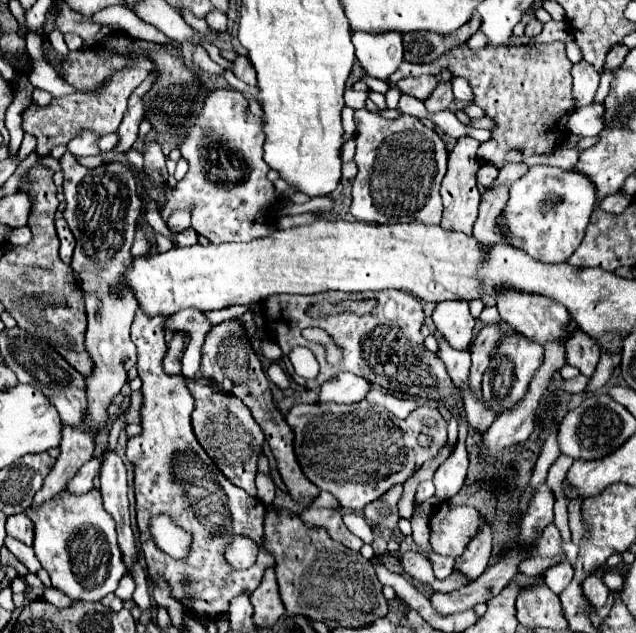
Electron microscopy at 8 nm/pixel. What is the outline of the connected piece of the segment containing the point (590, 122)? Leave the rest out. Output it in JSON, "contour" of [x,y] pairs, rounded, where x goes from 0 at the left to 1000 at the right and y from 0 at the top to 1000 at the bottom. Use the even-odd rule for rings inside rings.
{"contour":[[[931,163],[925,169],[912,169],[896,179],[890,191],[890,204],[899,213],[934,216],[950,204],[950,169],[947,163]]]}

